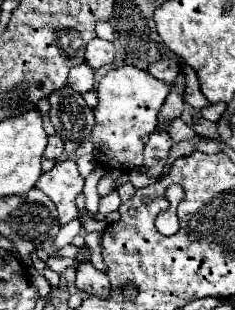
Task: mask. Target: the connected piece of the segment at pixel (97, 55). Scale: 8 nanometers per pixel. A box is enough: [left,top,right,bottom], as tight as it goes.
[86,39,114,69]

